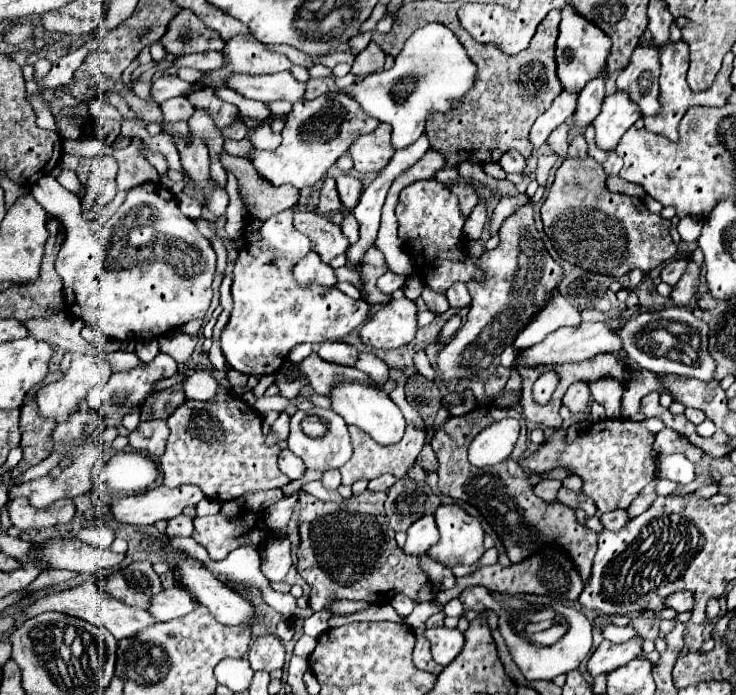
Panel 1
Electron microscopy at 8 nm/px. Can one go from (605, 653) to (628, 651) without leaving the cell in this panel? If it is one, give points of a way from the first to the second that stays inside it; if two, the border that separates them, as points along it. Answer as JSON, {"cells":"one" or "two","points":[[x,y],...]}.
{"cells":"one","points":[[617,656]]}

